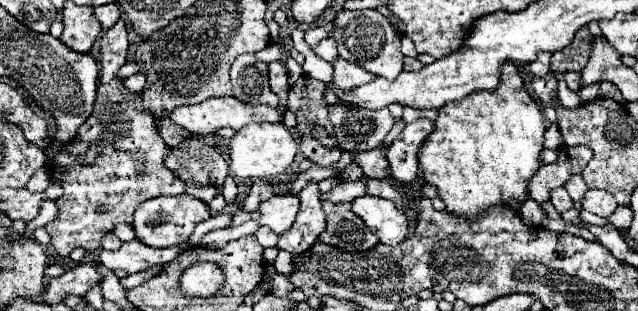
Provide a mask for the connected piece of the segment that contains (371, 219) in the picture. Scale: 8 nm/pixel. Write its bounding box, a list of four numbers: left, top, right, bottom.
[352,196,408,246]

